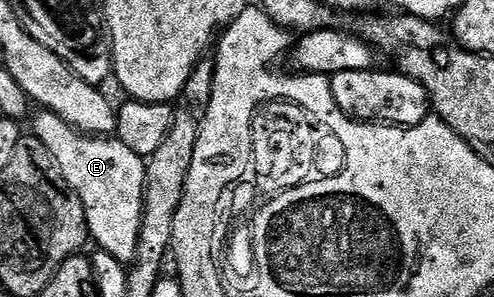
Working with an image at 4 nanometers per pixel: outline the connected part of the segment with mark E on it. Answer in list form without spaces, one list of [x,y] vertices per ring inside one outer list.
[[[39,110],[37,112],[39,113],[35,116],[33,135],[43,143],[45,150],[49,150],[57,170],[65,178],[71,191],[77,194],[77,198],[85,210],[90,239],[94,243],[96,240],[102,251],[113,254],[113,258],[117,258],[124,266],[130,265],[135,259],[135,247],[139,241],[139,231],[143,221],[143,191],[147,173],[144,157],[133,154],[133,150],[129,150],[129,146],[125,146],[117,138],[86,135],[76,131],[51,111]]]

